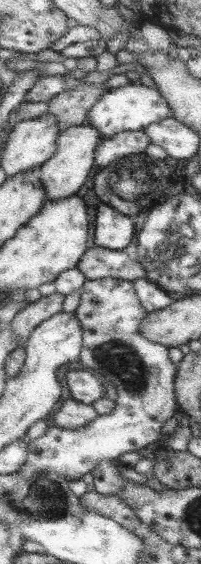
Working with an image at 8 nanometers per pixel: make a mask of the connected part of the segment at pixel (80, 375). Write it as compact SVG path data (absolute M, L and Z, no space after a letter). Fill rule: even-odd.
M87 368L74 369L67 372L65 381L73 399L83 404L92 405L105 396L105 386L102 379L95 378Z

